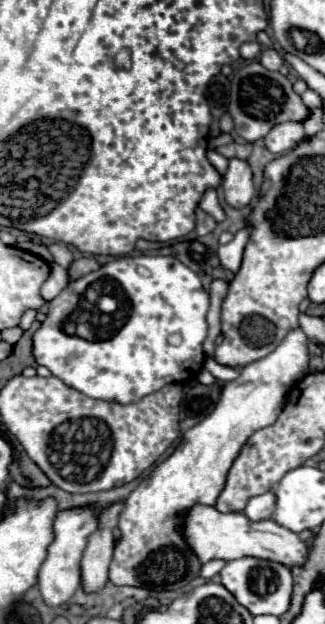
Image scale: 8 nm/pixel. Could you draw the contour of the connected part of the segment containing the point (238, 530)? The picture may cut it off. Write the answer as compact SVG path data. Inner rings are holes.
M195 505L185 519L185 537L197 557L207 563L211 559L233 561L239 557L257 557L281 563L285 567L299 567L307 561L307 545L299 539L297 533L277 525L273 519L251 521L245 513L221 513L215 507Z

